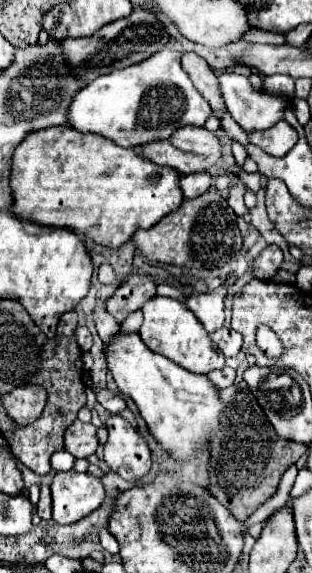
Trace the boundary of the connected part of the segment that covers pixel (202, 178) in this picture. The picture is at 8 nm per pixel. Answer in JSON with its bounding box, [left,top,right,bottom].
[179,173,211,199]

